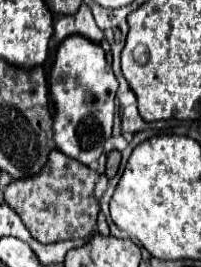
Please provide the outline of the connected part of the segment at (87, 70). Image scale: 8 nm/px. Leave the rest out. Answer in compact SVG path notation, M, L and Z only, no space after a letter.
M81 35L67 37L55 53L53 69L49 75L49 87L57 109L53 123L53 139L57 143L57 149L81 161L83 165L97 161L103 153L105 141L111 137L115 113L113 99L119 87L101 45Z

